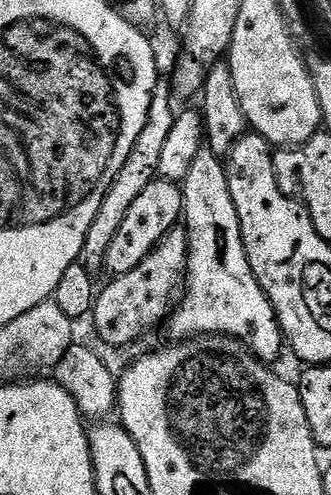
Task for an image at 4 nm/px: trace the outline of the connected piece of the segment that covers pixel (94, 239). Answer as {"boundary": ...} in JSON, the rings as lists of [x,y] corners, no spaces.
{"boundary":[[[165,81],[158,82],[151,101],[151,109],[147,113],[147,125],[143,125],[143,133],[139,133],[139,138],[135,140],[123,169],[119,169],[119,177],[115,177],[107,197],[103,197],[103,205],[99,205],[99,213],[95,213],[95,221],[91,221],[91,229],[87,229],[87,241],[83,252],[83,262],[86,267],[104,268],[107,251],[111,249],[111,241],[115,241],[115,233],[119,233],[119,229],[123,226],[123,221],[131,210],[131,204],[143,194],[143,189],[147,189],[147,185],[151,185],[153,179],[158,178],[157,166],[175,118],[172,102],[174,103],[170,84]]]}

